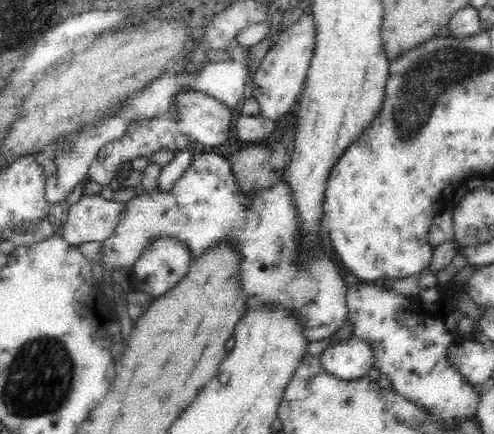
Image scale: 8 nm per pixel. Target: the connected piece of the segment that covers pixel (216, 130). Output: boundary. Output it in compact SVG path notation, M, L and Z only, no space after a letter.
M179 90L172 111L178 114L183 133L192 143L190 150L217 150L228 138L232 111L207 93Z

